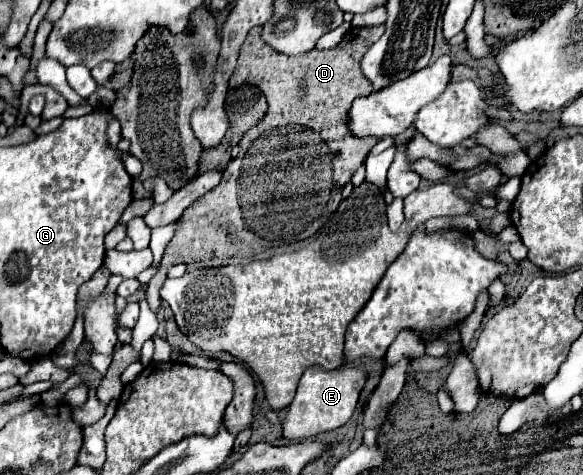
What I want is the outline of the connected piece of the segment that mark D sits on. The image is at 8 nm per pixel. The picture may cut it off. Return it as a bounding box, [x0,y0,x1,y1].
[146,26,384,310]

